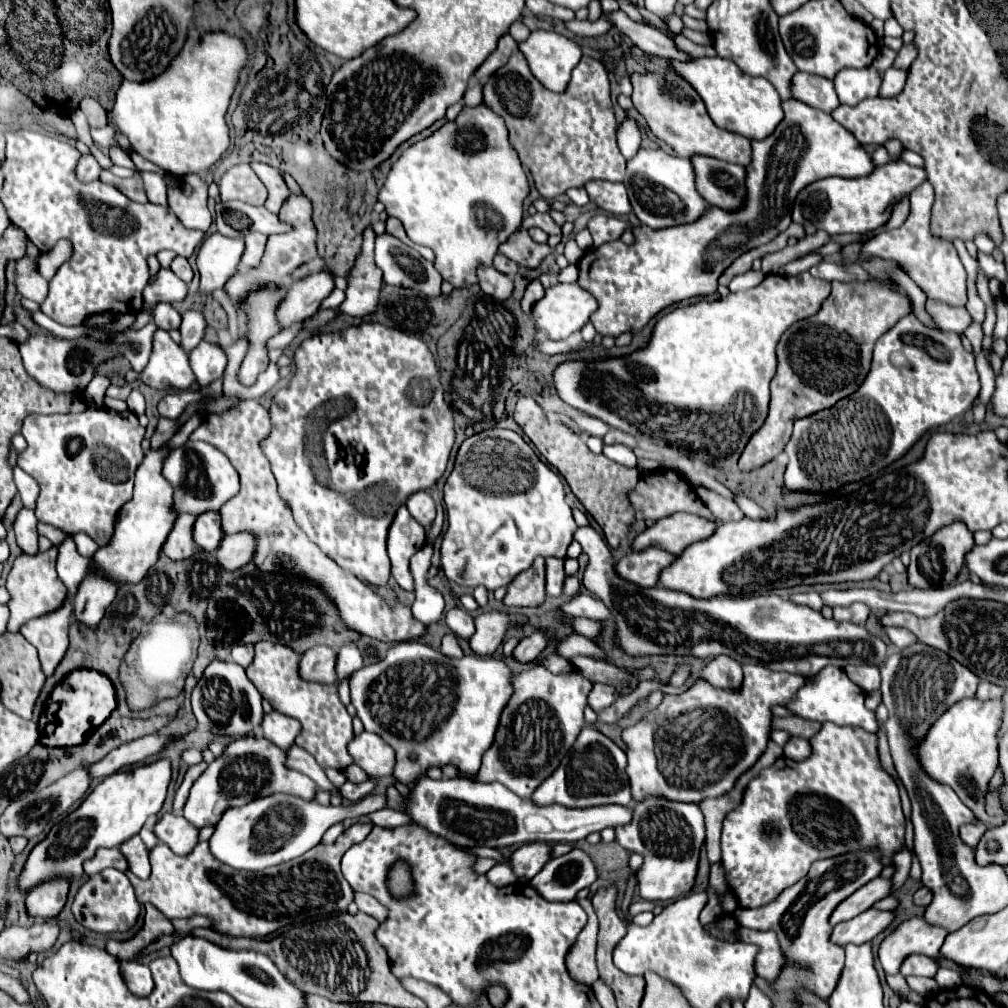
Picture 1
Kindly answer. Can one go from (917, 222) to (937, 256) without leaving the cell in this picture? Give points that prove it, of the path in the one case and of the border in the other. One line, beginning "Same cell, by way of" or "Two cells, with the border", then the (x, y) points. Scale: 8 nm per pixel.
Same cell, by way of (934, 243), (938, 255)

